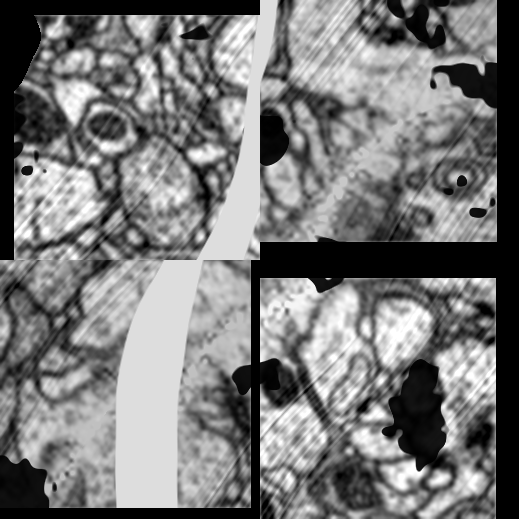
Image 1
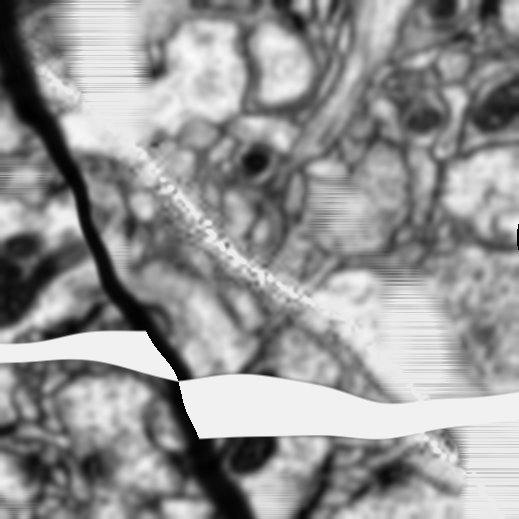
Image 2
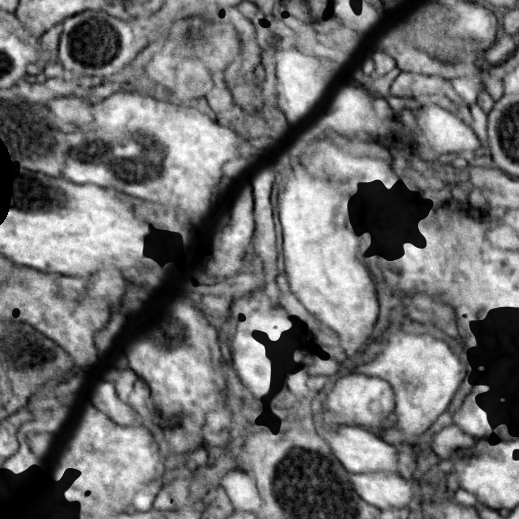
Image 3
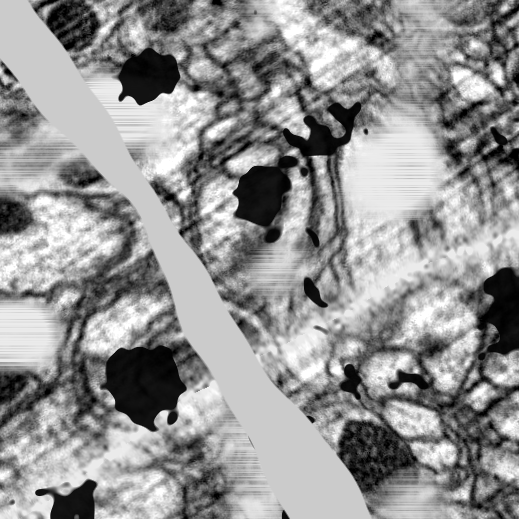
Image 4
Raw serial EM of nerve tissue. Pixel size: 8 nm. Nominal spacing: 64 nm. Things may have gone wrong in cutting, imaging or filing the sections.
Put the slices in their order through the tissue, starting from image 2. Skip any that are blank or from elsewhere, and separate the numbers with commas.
2, 1, 3, 4

